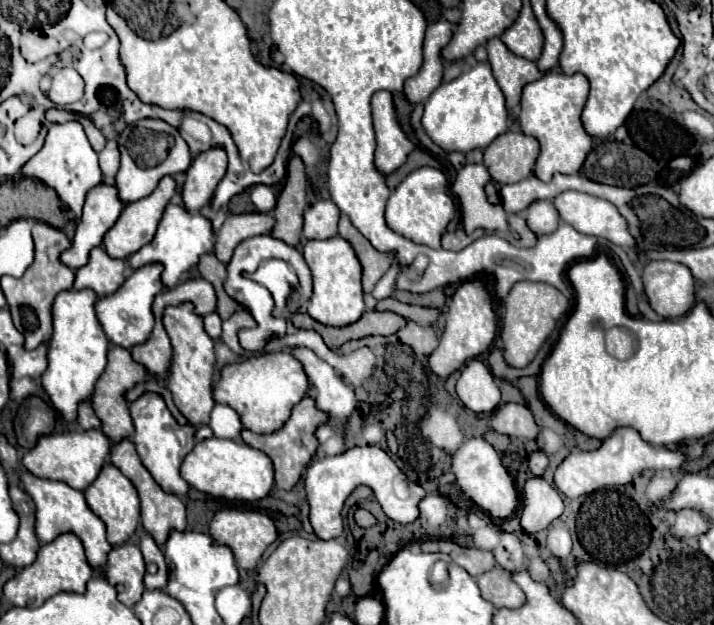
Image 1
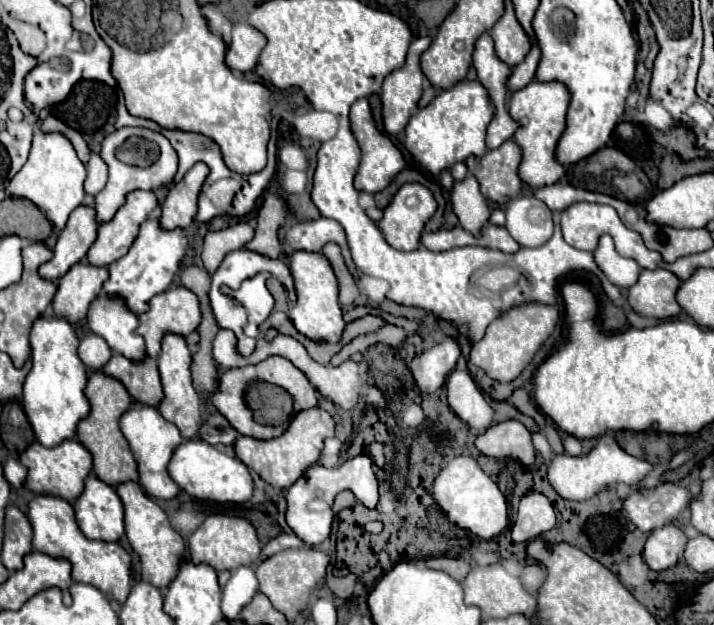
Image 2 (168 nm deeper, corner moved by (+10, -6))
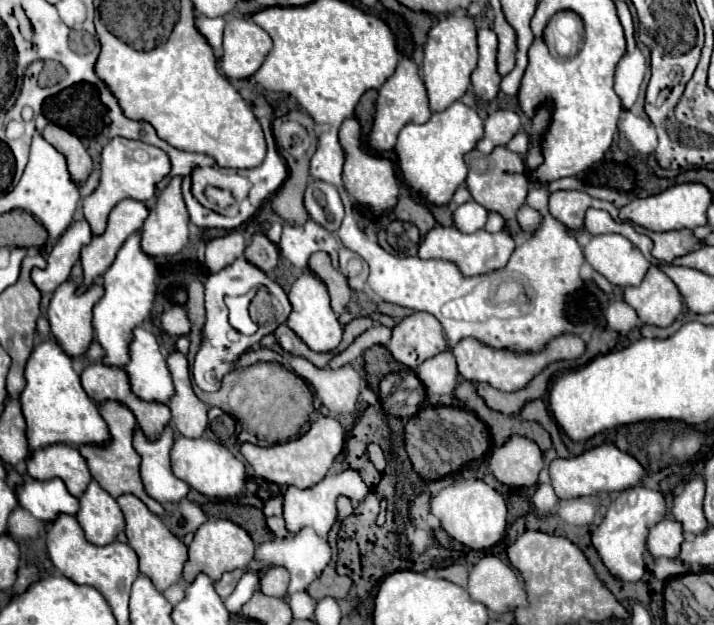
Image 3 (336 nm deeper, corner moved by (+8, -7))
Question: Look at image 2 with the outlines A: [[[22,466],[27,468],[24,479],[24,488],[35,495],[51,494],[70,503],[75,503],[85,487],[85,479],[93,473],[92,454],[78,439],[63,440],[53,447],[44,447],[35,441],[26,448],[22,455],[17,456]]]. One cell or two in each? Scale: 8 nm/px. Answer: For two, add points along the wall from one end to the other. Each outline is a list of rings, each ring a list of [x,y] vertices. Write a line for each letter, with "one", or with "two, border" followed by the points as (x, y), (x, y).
A: one

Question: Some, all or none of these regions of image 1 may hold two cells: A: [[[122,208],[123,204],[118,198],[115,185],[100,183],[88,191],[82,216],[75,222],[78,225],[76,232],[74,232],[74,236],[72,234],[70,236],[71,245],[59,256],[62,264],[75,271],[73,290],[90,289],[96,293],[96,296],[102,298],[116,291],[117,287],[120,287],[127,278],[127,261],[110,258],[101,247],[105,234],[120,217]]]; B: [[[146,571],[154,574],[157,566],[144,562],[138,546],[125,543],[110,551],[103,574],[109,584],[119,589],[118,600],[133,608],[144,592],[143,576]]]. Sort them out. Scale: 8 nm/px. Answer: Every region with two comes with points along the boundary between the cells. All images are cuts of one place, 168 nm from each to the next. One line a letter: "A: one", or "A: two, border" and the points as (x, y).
A: two, border (100, 246), (95, 246), (89, 252), (87, 262), (75, 271)
B: one

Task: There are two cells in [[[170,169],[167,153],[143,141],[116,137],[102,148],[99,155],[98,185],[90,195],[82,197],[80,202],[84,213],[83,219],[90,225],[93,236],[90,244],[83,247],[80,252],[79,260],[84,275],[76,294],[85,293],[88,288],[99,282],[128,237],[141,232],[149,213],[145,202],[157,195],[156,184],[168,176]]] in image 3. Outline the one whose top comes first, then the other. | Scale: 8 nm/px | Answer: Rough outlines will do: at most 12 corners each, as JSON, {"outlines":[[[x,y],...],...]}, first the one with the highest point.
{"outlines":[[[116,137],[80,206],[93,236],[123,199],[146,202],[170,173],[155,145]],[[123,199],[104,233],[81,249],[84,275],[76,294],[101,280],[116,253],[141,232],[149,209]]]}

